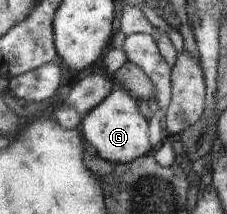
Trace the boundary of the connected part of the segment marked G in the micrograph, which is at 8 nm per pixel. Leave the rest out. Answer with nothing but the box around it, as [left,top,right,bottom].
[79,86,151,164]

